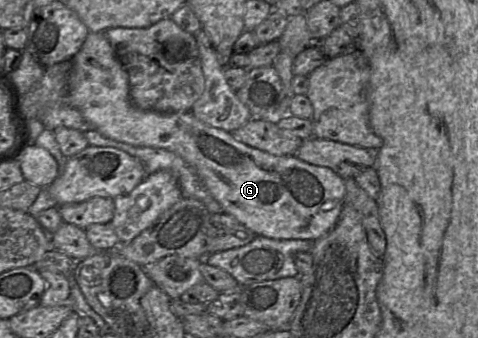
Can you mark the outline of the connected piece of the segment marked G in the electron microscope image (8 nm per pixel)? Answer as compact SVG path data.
M89 32L80 50L72 57L72 69L68 80L68 91L63 98L63 103L69 107L78 110L81 115L94 126L94 130L102 135L114 139L119 142L127 143L136 147L152 147L165 149L180 156L196 173L203 186L211 194L211 196L220 204L225 214L229 214L236 218L240 223L254 232L256 235L265 236L273 239L303 239L317 240L333 229L341 214L345 203L345 180L336 172L327 167L316 166L308 162L302 161L293 156L275 156L259 149L250 147L238 141L232 134L219 128L211 127L198 119L191 112L170 112L163 113L152 110L143 110L134 105L130 98L128 74L122 64L117 59L110 42L107 40L103 32Z

